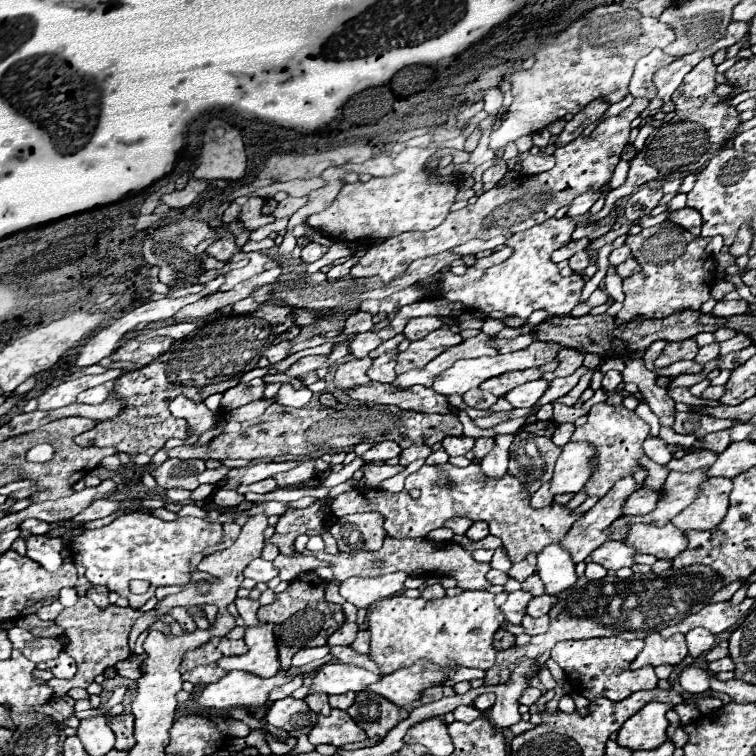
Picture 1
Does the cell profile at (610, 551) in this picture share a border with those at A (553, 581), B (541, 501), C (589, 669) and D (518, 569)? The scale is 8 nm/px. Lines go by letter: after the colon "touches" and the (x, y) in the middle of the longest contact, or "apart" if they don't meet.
A: apart
B: apart
C: apart
D: apart

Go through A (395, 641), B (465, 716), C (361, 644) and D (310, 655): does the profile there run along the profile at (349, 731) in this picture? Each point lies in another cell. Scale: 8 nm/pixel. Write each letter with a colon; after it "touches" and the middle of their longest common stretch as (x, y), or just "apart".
A: apart
B: apart
C: apart
D: apart

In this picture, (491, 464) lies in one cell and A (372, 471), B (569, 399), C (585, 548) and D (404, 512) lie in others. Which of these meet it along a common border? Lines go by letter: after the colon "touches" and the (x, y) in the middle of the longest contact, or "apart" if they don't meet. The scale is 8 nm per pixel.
A: apart
B: apart
C: apart
D: touches (490, 477)

